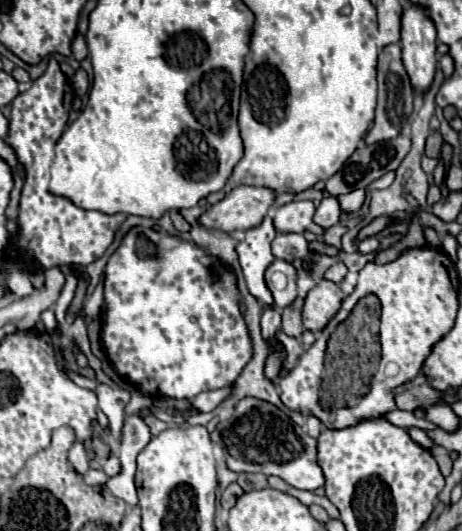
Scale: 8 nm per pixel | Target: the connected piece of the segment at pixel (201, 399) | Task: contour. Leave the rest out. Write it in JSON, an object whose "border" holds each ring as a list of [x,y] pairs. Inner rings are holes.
{"border":[[[220,388],[220,390],[210,390],[210,392],[200,392],[190,404],[198,412],[212,412],[226,396],[230,394],[230,388]]]}

